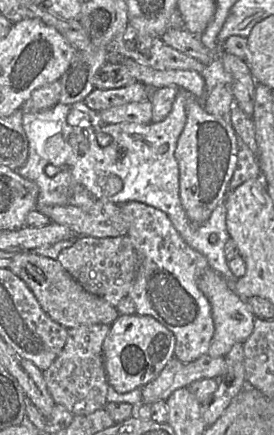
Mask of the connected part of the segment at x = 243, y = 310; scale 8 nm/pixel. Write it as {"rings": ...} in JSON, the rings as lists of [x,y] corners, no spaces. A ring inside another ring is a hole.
{"rings":[[[208,267],[198,279],[198,287],[209,300],[215,332],[207,355],[218,358],[224,357],[236,343],[244,343],[252,334],[255,315],[251,311],[247,300],[239,297],[229,282],[217,271]]]}

